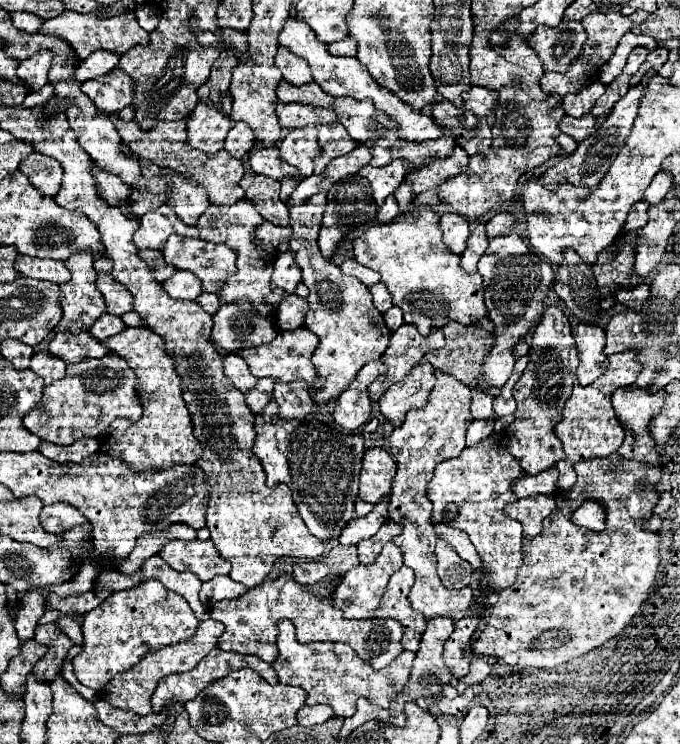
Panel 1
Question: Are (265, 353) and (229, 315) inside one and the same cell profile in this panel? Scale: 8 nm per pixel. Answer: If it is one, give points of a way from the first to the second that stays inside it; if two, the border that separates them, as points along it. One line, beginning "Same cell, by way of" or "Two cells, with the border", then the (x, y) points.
Two cells, with the border (235, 353), (235, 351), (245, 349), (245, 347), (254, 347), (271, 342), (274, 340), (275, 335), (277, 335), (278, 330)

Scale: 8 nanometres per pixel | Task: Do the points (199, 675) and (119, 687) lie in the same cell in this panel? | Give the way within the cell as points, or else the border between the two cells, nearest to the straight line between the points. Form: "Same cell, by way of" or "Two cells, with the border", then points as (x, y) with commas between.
Two cells, with the border (153, 713), (151, 697), (157, 683), (164, 676), (182, 674), (182, 672), (192, 670), (202, 658), (205, 658), (218, 645)

